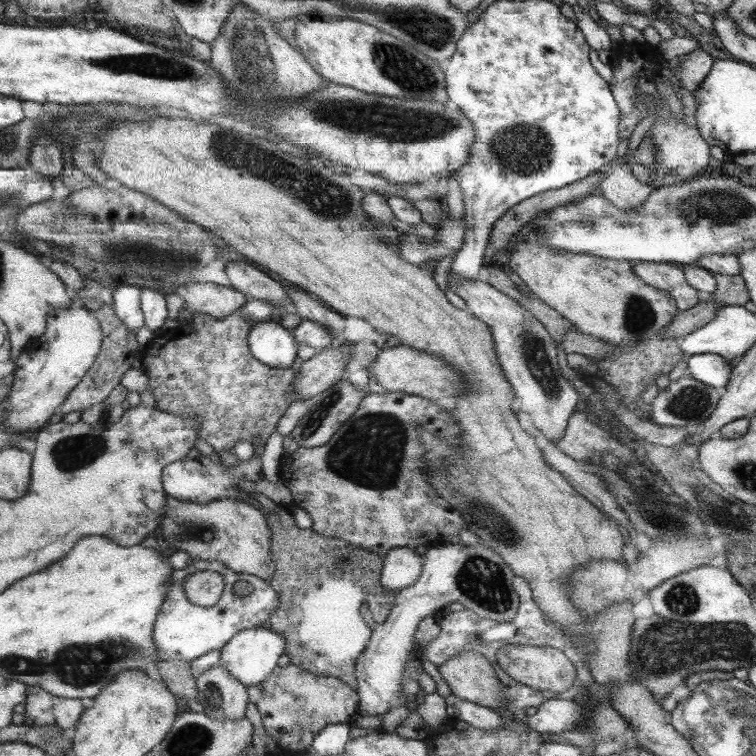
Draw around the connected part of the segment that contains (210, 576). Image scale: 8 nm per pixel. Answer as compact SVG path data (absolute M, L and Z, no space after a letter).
M198 570L189 574L183 582L188 601L206 608L218 602L224 586L223 576L213 570Z

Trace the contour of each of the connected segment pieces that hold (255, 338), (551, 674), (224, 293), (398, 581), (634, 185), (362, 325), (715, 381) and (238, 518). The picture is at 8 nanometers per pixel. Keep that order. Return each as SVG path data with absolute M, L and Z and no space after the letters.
M271 317L267 322L257 323L249 333L249 347L262 364L270 368L290 368L299 363L297 357L297 340L293 333L278 323L277 318Z
M505 643L498 650L497 662L514 680L542 691L564 692L573 686L576 678L576 667L572 661L561 650L552 647Z
M210 282L188 284L178 291L184 300L184 308L191 314L205 313L210 317L224 319L238 313L248 297Z
M394 548L383 557L385 561L381 584L386 588L398 592L412 586L421 578L422 570L424 570L424 558L414 549Z
M616 162L606 166L599 184L599 193L624 211L642 205L653 189L653 186L636 180L630 167L618 166Z
M357 317L346 318L345 326L346 339L349 342L355 342L350 345L351 359L358 361L363 368L369 369L380 351L380 348L375 344L378 333L374 331L372 325Z
M717 354L690 355L687 373L711 388L728 387L733 378L734 362Z
M167 496L165 518L157 535L170 544L171 551L186 552L192 560L216 560L237 573L257 576L269 582L274 578L270 558L270 530L266 518L250 502L224 497L206 504L181 501Z

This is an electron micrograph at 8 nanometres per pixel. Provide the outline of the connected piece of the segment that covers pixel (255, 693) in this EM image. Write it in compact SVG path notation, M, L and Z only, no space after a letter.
M292 664L285 667L278 666L265 682L248 687L247 691L249 702L253 702L257 706L262 716L264 729L266 729L268 736L278 741L277 746L292 750L292 752L298 750L298 752L308 753L313 741L326 725L348 722L348 718L352 714L356 714L360 706L360 694L349 684L334 677L320 677L310 674L310 671Z

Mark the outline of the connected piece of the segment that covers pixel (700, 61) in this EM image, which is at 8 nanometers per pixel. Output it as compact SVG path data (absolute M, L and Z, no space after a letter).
M701 48L682 55L682 58L678 70L680 83L688 92L692 93L694 90L698 90L701 82L704 82L704 78L711 71L715 61L710 53Z

